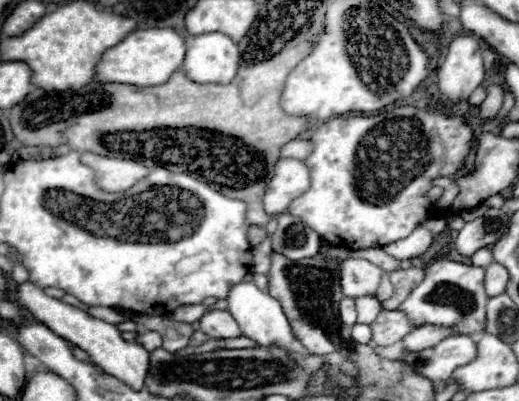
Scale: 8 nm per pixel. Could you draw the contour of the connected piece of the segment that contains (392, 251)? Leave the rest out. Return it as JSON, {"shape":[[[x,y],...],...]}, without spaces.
{"shape":[[[418,226],[408,238],[386,244],[384,252],[394,256],[396,260],[414,260],[420,258],[430,246],[432,246],[432,234],[424,226]]]}

